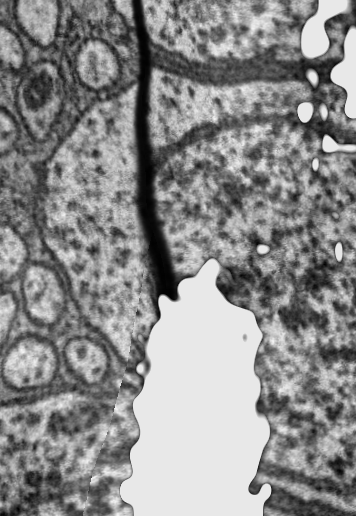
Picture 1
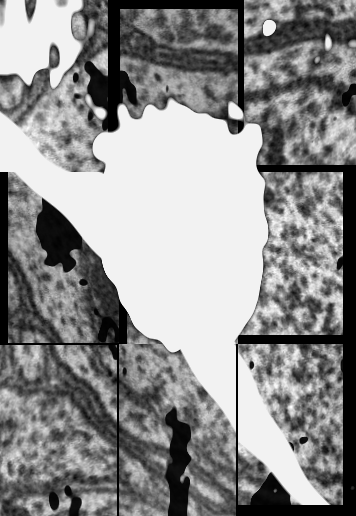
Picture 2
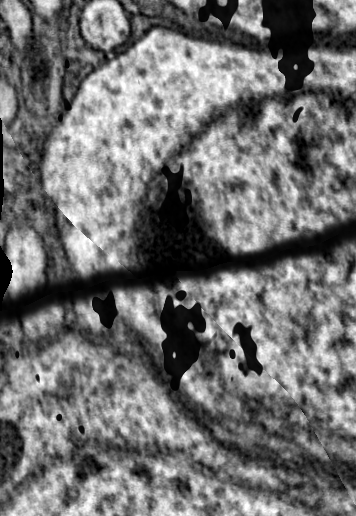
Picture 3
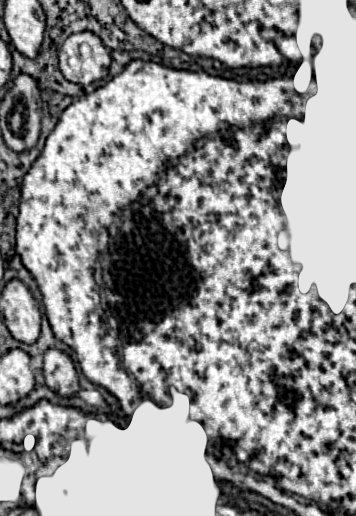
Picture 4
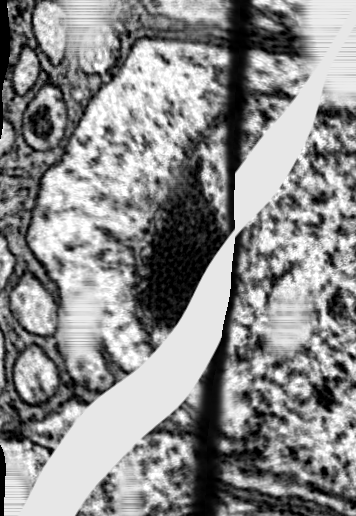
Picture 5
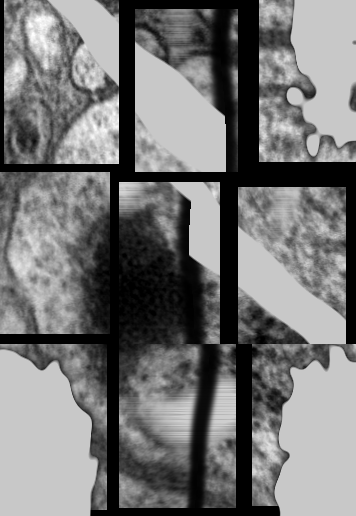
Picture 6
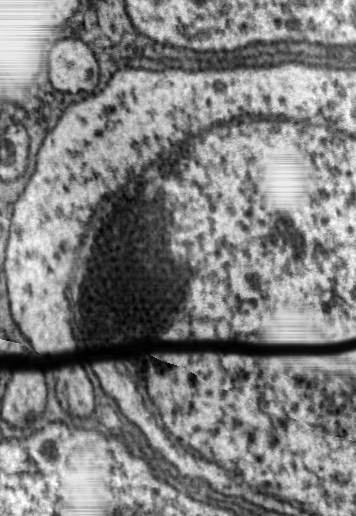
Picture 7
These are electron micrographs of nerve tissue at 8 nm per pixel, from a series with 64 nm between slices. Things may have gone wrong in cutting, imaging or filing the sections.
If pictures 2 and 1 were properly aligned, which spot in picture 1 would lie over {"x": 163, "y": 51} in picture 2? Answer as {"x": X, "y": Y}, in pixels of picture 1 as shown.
{"x": 158, "y": 50}

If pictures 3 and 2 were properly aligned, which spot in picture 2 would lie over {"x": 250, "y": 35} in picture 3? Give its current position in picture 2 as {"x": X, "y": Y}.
{"x": 225, "y": 53}

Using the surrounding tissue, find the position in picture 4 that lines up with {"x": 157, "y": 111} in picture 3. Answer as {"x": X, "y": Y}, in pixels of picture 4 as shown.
{"x": 135, "y": 143}

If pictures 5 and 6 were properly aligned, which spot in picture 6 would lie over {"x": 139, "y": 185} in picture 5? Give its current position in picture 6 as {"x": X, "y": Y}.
{"x": 86, "y": 193}

